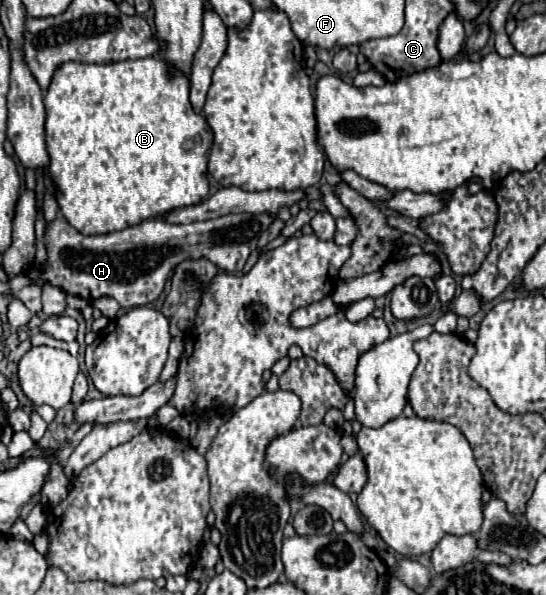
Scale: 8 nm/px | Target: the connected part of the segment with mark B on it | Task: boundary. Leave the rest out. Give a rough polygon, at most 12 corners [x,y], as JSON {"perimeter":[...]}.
{"perimeter":[[163,58],[65,62],[45,94],[65,220],[207,196],[207,120]]}

